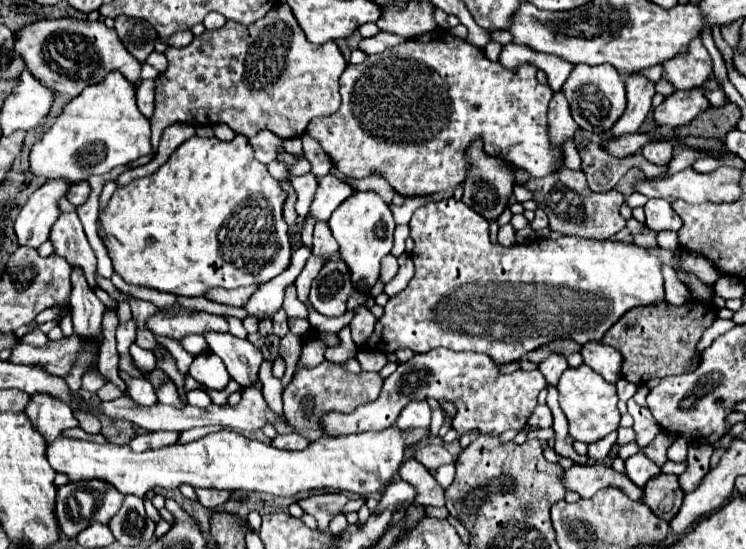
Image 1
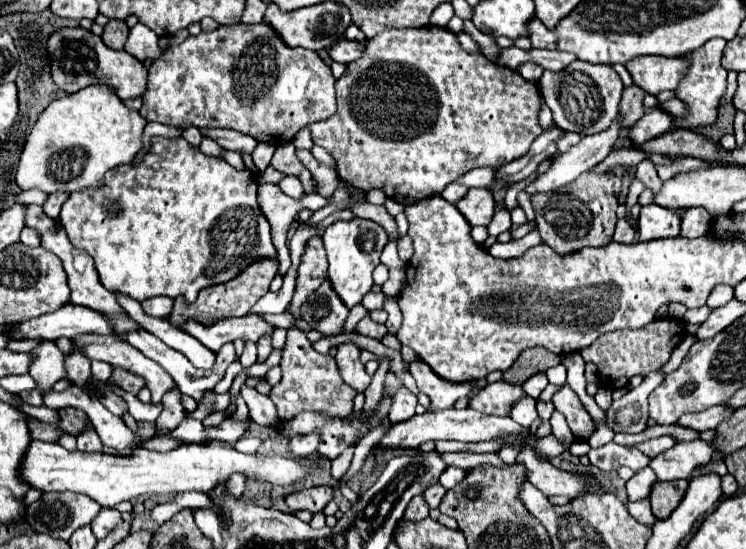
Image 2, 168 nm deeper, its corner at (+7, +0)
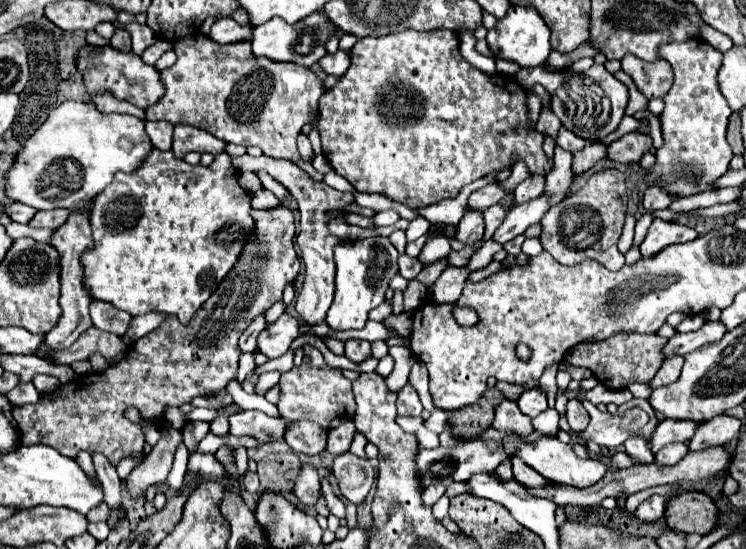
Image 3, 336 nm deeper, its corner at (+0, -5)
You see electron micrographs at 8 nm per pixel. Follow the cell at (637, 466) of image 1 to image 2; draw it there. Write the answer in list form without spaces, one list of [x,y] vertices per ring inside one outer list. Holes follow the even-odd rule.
[[[650,467],[638,469],[634,473],[634,477],[630,481],[626,481],[626,491],[628,491],[628,499],[636,501],[642,497],[648,497],[652,485],[656,483],[656,473]]]

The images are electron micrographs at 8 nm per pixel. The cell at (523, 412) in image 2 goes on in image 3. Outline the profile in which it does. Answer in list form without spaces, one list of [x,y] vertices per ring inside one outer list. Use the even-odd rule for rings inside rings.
[[[503,400],[499,406],[495,406],[493,428],[499,428],[503,432],[519,432],[519,436],[527,436],[533,432],[531,418],[521,414],[517,404],[509,400]]]

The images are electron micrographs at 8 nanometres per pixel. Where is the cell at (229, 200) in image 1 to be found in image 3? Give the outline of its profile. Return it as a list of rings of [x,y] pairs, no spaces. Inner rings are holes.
[[[153,148],[143,166],[133,174],[117,172],[113,184],[93,198],[89,220],[95,248],[83,254],[83,286],[91,300],[109,302],[131,316],[155,310],[177,316],[181,324],[187,324],[237,262],[255,224],[249,212],[251,196],[239,186],[229,154],[217,154],[211,166],[191,166],[185,160],[175,160],[171,150],[161,152]]]

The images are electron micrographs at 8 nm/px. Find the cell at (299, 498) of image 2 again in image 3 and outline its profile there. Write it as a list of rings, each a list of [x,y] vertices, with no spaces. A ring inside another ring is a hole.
[[[303,464],[301,470],[299,470],[299,476],[295,480],[293,494],[297,496],[297,500],[303,506],[313,508],[315,502],[317,502],[319,490],[321,490],[321,484],[319,484],[319,474],[317,474],[315,466],[313,464]]]

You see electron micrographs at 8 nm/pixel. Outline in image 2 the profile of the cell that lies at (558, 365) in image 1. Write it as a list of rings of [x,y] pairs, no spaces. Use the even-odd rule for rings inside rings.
[[[546,373],[532,375],[532,379],[528,379],[528,381],[524,383],[524,391],[528,393],[528,397],[532,397],[532,399],[538,399],[540,391],[542,391],[546,385],[548,385],[548,377],[546,377]]]

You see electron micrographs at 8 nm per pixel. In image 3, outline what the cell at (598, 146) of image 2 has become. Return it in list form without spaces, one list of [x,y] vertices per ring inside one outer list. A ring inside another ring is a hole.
[[[545,194],[539,196],[539,198],[535,198],[535,200],[529,200],[527,204],[513,206],[507,212],[503,224],[495,230],[493,240],[499,242],[499,244],[505,244],[505,242],[513,240],[515,236],[523,234],[529,226],[537,224],[547,210],[549,210],[549,202],[547,202],[547,196]]]

